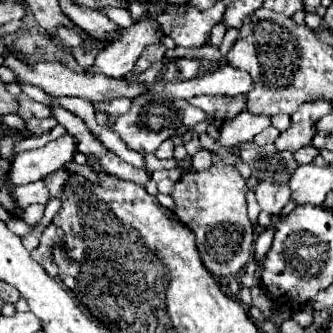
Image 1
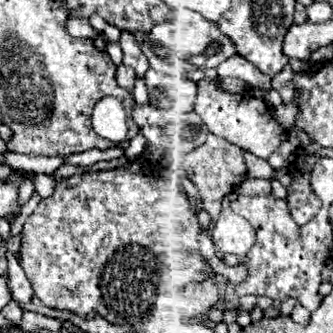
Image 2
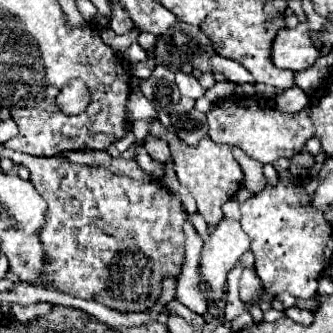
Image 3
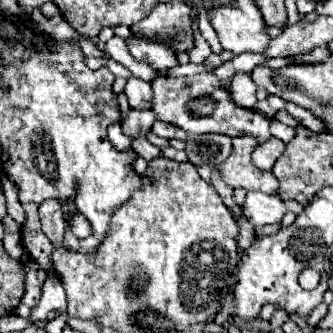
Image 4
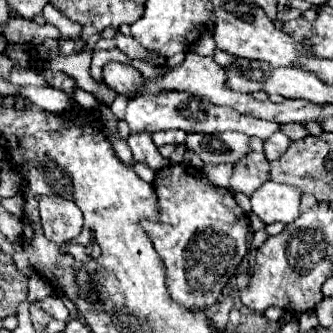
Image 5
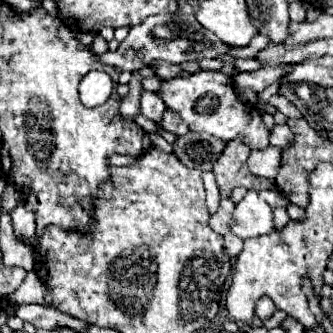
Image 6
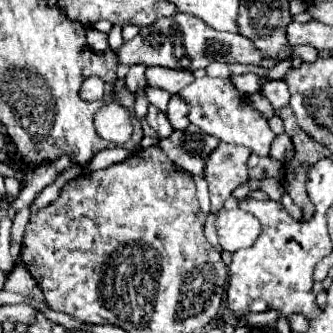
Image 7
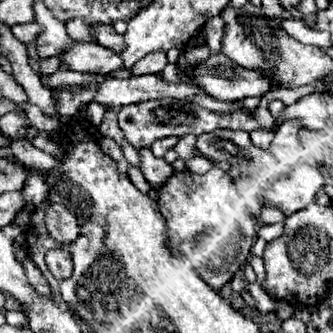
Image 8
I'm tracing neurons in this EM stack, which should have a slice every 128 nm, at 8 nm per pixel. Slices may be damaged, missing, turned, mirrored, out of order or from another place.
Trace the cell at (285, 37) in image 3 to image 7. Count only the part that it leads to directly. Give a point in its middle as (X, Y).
(320, 37)

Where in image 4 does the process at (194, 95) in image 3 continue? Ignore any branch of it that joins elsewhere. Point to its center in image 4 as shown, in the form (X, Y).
(165, 130)

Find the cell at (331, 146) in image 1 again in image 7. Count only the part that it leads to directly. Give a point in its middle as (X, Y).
(282, 150)

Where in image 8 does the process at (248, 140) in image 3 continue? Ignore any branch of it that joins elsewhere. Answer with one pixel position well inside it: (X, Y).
(141, 124)

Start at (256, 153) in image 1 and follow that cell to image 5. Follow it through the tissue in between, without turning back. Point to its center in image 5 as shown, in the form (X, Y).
(228, 147)

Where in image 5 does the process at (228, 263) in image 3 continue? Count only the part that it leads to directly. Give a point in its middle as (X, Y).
(273, 203)

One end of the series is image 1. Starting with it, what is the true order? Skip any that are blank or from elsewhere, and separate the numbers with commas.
1, 8, 5, 4, 6, 7, 2, 3

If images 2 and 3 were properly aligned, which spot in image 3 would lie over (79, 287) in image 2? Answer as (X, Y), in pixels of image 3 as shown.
(79, 283)

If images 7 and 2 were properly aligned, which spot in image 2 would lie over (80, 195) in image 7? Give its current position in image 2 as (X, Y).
(80, 199)

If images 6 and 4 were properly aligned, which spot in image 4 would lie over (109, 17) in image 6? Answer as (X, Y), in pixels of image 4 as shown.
(109, 17)

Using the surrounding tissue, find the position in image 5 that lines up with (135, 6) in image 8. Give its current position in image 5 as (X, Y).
(138, 3)

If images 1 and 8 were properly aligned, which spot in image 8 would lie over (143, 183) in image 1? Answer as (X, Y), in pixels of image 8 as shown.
(140, 186)

